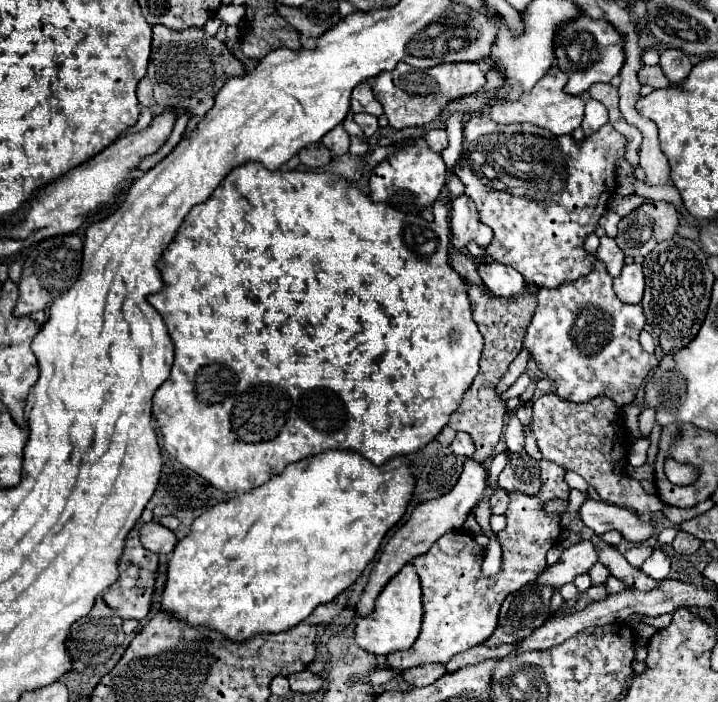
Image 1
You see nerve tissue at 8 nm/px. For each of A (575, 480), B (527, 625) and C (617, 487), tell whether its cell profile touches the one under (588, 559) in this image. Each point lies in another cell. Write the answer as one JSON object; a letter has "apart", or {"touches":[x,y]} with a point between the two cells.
{"A":"apart","B":{"touches":[546,584]},"C":"apart"}

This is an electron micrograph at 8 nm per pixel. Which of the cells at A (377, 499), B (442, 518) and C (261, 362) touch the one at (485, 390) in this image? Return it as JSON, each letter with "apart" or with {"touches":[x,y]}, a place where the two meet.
{"A":"apart","B":{"touches":[476,461]},"C":{"touches":[481,351]}}

